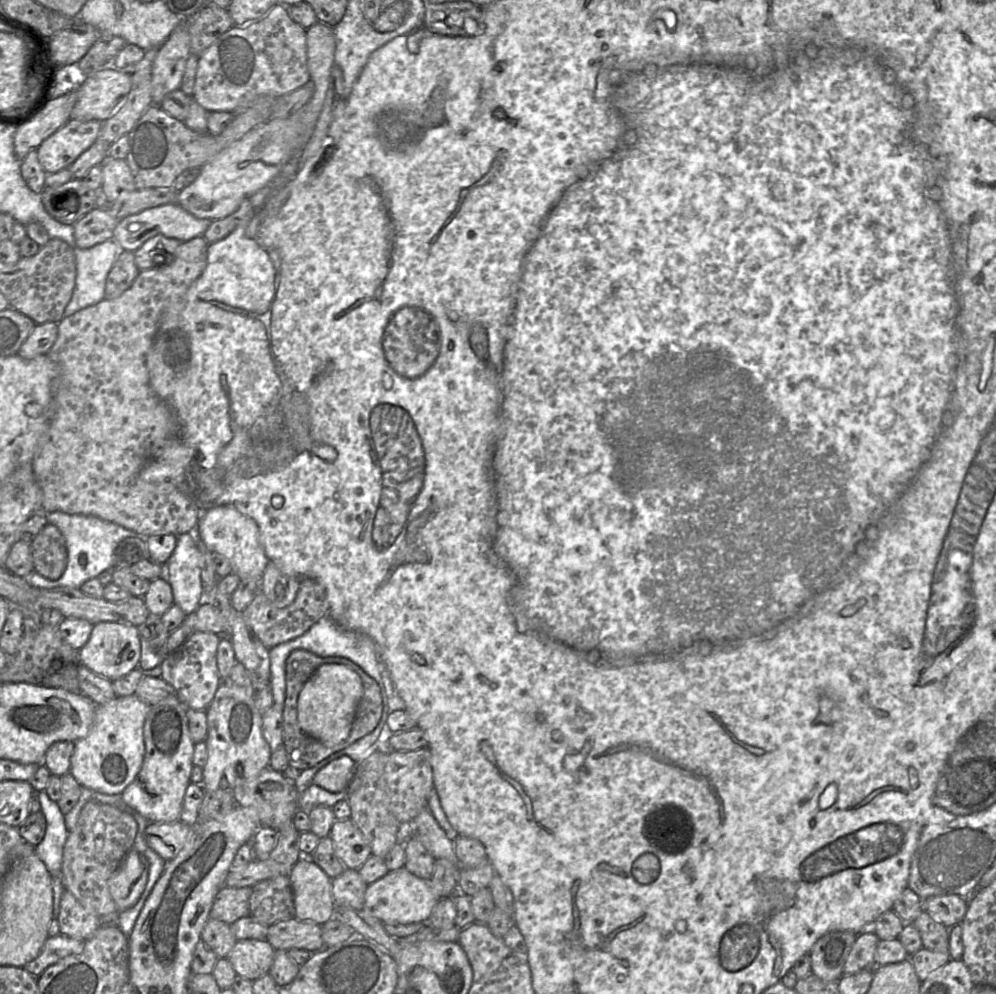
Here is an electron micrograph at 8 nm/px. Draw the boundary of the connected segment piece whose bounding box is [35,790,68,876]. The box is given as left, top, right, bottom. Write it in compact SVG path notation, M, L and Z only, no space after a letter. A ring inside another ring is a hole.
M45 790L35 791L35 793L40 800L41 812L46 818L46 833L43 840L35 847L35 852L44 862L51 876L61 875L63 850L68 838L65 815Z

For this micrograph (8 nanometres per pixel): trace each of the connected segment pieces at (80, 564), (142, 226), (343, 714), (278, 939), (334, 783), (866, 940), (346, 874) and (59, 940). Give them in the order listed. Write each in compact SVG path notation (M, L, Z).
M61 511L46 513L48 524L55 525L62 533L66 541L68 561L62 576L57 580L49 580L36 571L28 574L27 582L38 588L53 589L68 587L79 589L89 579L113 567L113 554L117 545L128 537L136 537L137 534L120 525L104 521L94 516L80 514L68 514Z
M169 203L118 219L113 238L119 244L120 250L134 252L144 242L158 234L175 238L181 242L203 236L211 222L210 219L196 218L177 203Z
M321 664L305 682L298 696L297 717L300 728L308 736L327 746L334 746L347 739L352 728L357 707L363 695L362 681L355 674L358 672L352 666L348 666L354 671L340 664Z
M296 917L268 926L266 940L276 951L297 948L314 953L325 947L322 926Z
M342 756L320 769L312 784L333 793L346 791L354 776L356 765L350 757Z
M871 929L858 934L845 961L843 975L854 974L862 969L874 968L875 952L879 938Z
M346 868L342 874L331 881L336 908L363 909L367 887L368 884L364 882L357 869Z
M59 934L48 937L39 955L24 967L30 974L39 976L49 966L73 954L80 954L85 946L84 939Z

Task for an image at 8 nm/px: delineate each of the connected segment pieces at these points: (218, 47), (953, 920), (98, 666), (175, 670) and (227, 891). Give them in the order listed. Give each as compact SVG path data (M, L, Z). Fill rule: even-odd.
M279 3L266 15L251 23L233 25L198 56L191 97L208 112L234 113L247 97L280 97L305 85L309 80L306 30L293 21L287 13L287 7Z
M959 895L932 896L922 901L924 911L947 928L961 924L968 909L967 899Z
M100 622L93 626L87 643L79 650L81 664L93 673L117 680L139 667L141 643L138 627L119 622Z
M194 632L162 662L161 678L177 692L178 699L188 708L206 711L222 682L217 666L220 636L213 632Z
M224 886L215 896L210 918L232 924L239 918L249 916L251 887L232 888Z

